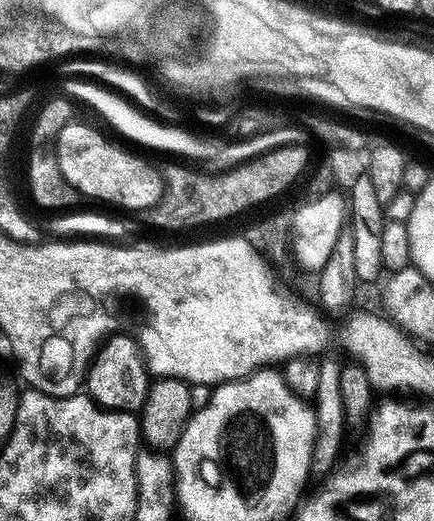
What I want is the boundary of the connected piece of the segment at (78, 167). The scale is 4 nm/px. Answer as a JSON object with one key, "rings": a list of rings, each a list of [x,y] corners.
{"rings":[[[79,120],[68,122],[56,133],[54,153],[62,176],[66,176],[85,199],[97,198],[124,210],[143,212],[159,202],[164,194],[164,175],[159,169],[155,170],[146,159],[115,146],[106,135]]]}

